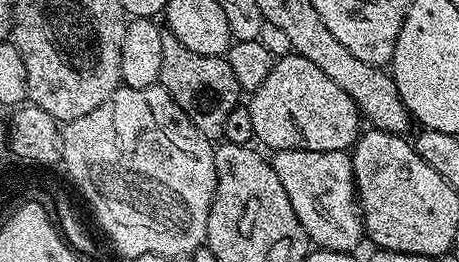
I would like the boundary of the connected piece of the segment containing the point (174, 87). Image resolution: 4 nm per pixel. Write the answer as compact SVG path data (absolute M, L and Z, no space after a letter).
M169 30L163 31L160 46L164 49L164 58L160 58L161 87L168 90L168 94L184 110L184 114L207 138L222 136L224 122L228 122L228 114L239 107L240 89L236 82L236 74L232 74L232 66L221 56L205 56L196 54L196 50L188 50L176 34Z

